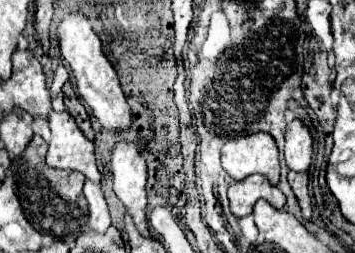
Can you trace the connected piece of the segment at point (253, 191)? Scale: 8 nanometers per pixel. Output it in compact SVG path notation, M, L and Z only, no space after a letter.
M249 175L229 187L231 213L237 217L251 215L257 199L267 199L277 209L285 205L285 195L279 191L279 187L271 185L265 175Z

